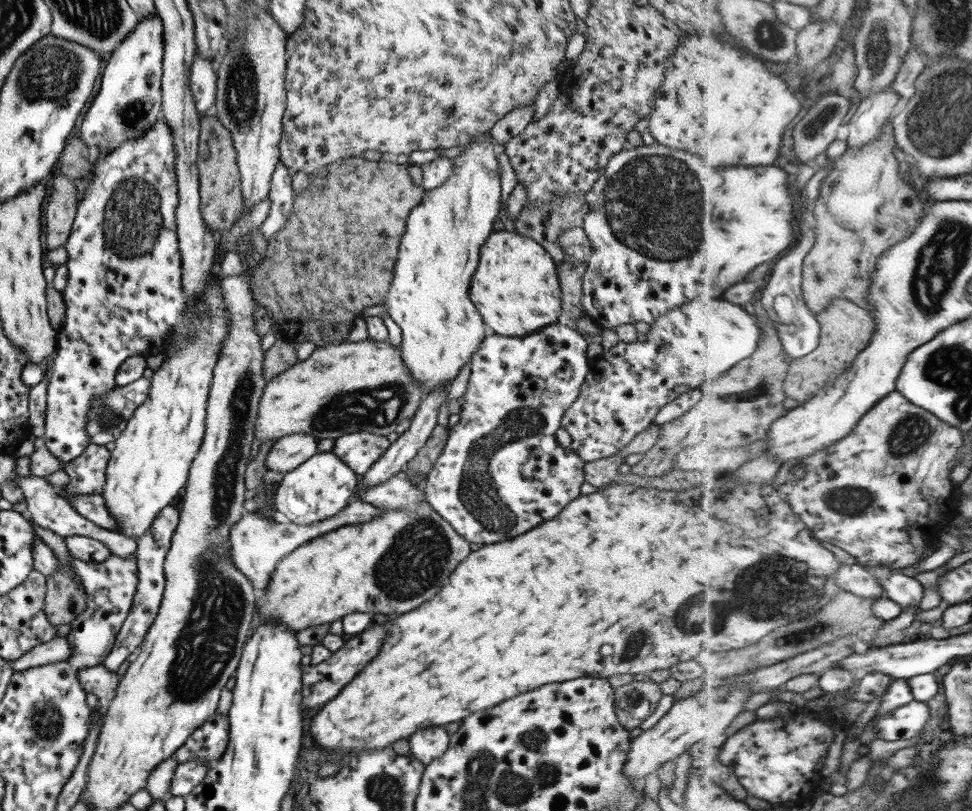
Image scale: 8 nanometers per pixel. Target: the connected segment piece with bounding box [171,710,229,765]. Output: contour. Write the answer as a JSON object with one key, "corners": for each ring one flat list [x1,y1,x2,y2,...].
{"corners":[[215,710,201,726,198,726,177,750,172,758,179,764,191,758,207,760,209,765,222,757,228,741,228,720]]}

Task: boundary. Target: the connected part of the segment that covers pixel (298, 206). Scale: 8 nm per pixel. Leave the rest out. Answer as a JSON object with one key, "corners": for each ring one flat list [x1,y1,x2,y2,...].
{"corners":[[354,156,351,158,335,161,330,165,322,166,321,169,313,174,307,175,309,184,305,190,299,191,293,195,291,212,285,221,285,224,278,230,272,239,266,240,266,247,262,257,256,256,254,263,248,274,248,287,256,306,261,306,266,311,266,316,271,321,272,328,276,332,276,337,287,338,297,345,300,342,312,342,316,348,329,343,342,342,345,340,348,332,354,325,354,321,361,314,363,308,373,306,373,304,381,304,387,294,392,279,392,268,396,261,398,253,398,244,400,236,403,234,405,221,410,210,419,204,425,190,422,187,415,186,408,172,405,172,405,166,401,164,401,178,397,174,397,170,392,163,382,161,367,161,362,156]]}

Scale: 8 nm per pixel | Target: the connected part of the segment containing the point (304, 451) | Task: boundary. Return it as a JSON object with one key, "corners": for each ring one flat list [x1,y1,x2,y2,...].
{"corners":[[301,433,278,438,268,450,265,468,283,474,297,468,317,452,317,441]]}

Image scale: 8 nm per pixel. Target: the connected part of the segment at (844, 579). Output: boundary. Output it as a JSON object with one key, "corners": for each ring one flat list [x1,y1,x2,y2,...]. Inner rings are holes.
{"corners":[[857,562,841,566,836,574,836,581,842,591,862,598,880,599,886,595,879,579]]}

